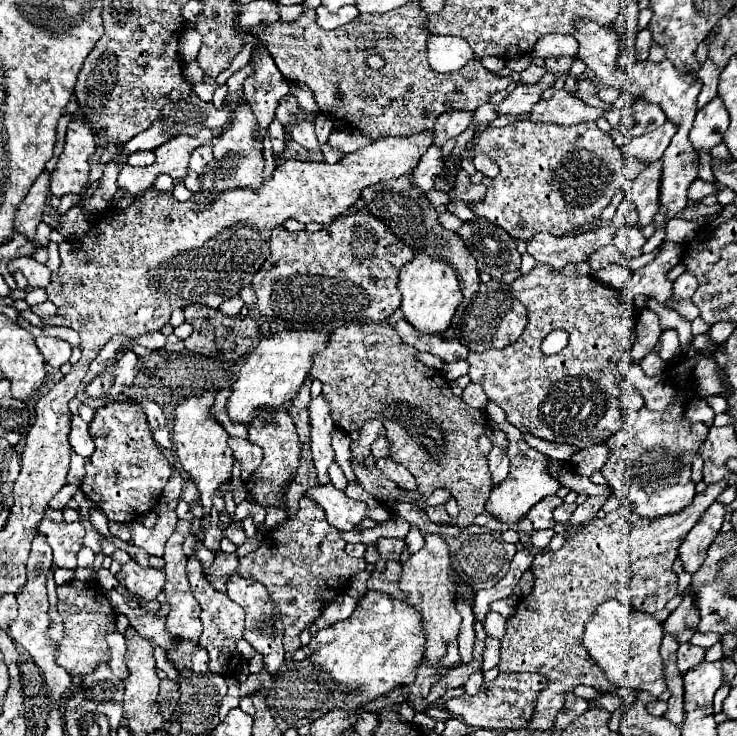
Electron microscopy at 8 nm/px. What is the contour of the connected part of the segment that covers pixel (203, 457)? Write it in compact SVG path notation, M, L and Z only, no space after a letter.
M209 388L209 390L211 392L189 394L189 400L181 400L179 404L173 404L173 410L171 410L175 456L181 462L183 470L189 474L189 478L199 488L201 504L205 508L205 514L209 514L209 510L213 506L213 492L229 480L231 466L235 462L235 458L231 454L231 448L227 446L229 434L211 414L217 392L213 388Z

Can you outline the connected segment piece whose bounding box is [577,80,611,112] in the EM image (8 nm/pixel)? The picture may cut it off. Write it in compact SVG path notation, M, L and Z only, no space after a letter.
M579 80L579 94L581 94L581 100L585 102L585 104L589 104L589 106L595 106L595 108L601 108L601 110L611 110L611 106L609 104L605 104L603 100L599 100L599 96L597 96L597 84L595 82L591 82L591 80Z

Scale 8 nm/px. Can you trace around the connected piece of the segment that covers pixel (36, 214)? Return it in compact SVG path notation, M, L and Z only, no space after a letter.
M45 172L41 174L35 184L31 186L29 194L25 196L25 200L19 204L17 208L17 216L15 216L15 228L17 232L29 236L33 240L35 236L35 230L37 230L37 224L41 220L41 214L43 214L43 208L45 208L45 200L47 200L47 190L49 190L49 180L51 180L51 174Z

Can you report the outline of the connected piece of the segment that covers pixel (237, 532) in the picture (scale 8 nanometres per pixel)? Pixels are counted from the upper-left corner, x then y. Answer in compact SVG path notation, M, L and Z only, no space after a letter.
M231 522L229 528L225 530L225 536L227 536L233 544L237 544L237 546L247 540L247 536L245 536L245 532L243 532L243 528L241 528L241 522Z

